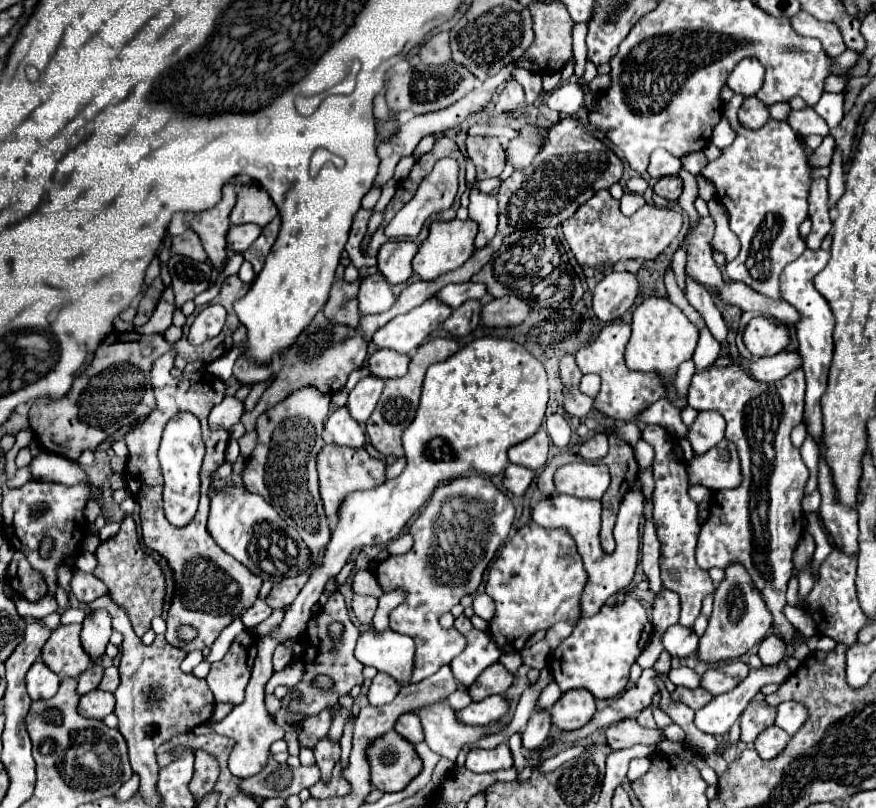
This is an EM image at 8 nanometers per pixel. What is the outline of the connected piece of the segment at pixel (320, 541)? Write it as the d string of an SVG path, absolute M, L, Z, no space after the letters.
M298 389L288 401L264 411L258 417L258 445L252 451L248 465L244 469L244 485L250 493L262 495L286 521L298 529L300 537L312 549L316 561L318 551L330 541L328 519L318 495L318 473L316 457L324 447L322 425L328 415L330 395L316 393L316 389Z

